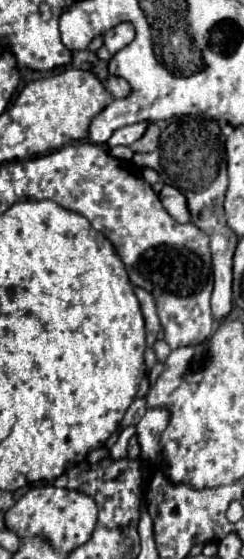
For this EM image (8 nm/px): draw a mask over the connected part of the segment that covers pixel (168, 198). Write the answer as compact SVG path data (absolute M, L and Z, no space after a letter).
M165 185L165 187L161 189L161 193L159 193L159 201L161 201L163 209L165 209L175 221L179 221L179 223L189 223L189 221L191 221L191 217L189 217L189 213L187 213L187 201L185 201L185 197L183 197L177 189Z

